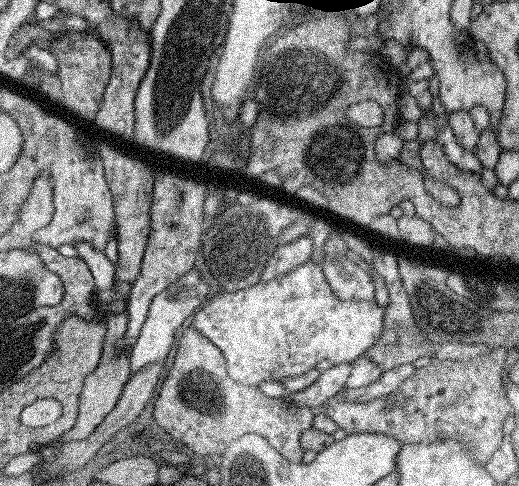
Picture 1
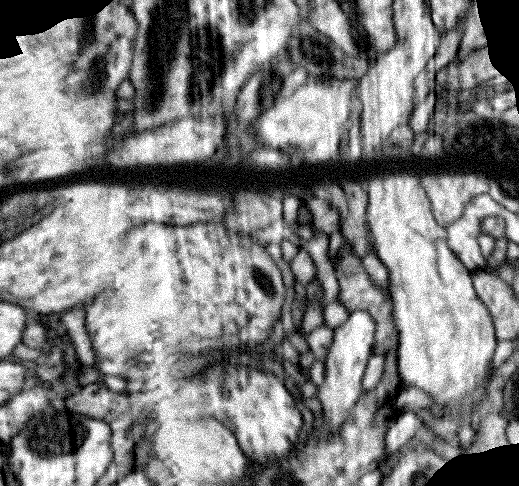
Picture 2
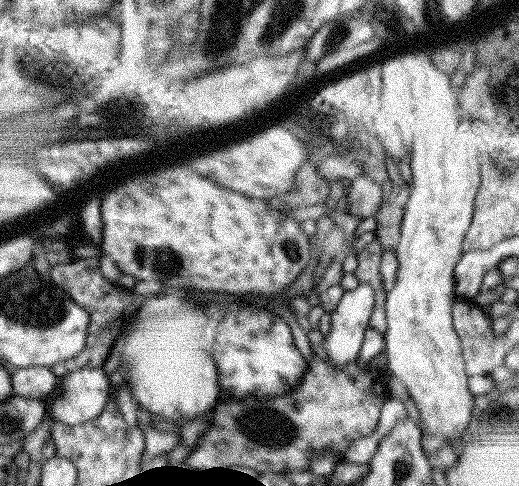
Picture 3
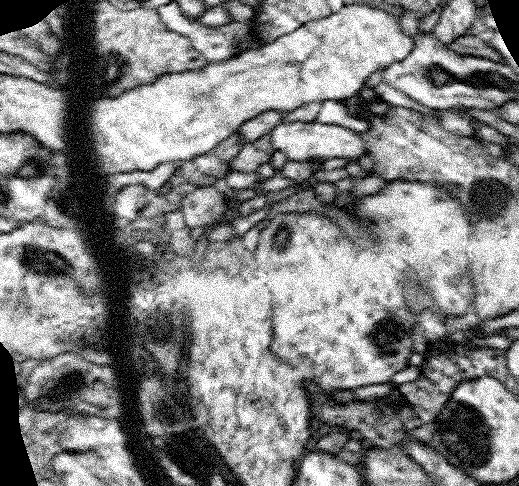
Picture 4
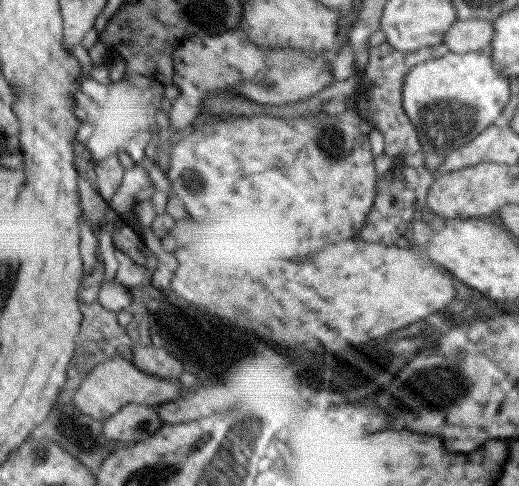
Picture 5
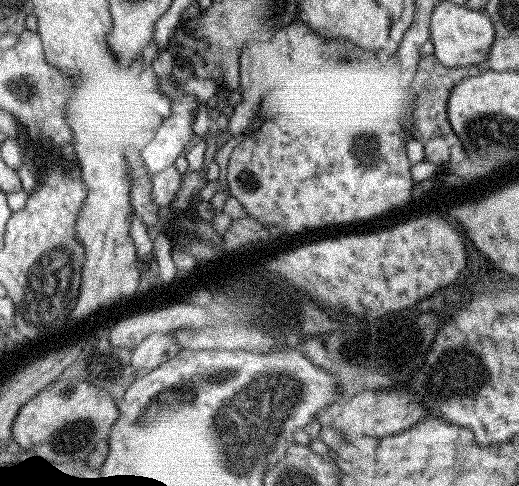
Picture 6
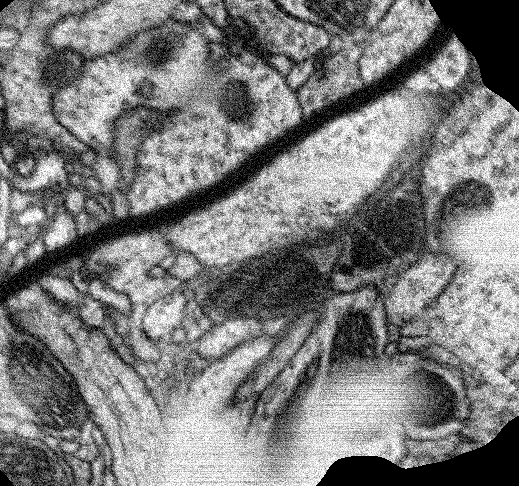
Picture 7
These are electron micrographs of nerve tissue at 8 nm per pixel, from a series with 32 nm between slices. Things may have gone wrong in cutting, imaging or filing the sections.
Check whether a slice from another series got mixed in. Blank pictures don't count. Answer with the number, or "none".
1

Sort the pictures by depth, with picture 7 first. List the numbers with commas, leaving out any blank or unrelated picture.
7, 6, 5, 4, 3, 2

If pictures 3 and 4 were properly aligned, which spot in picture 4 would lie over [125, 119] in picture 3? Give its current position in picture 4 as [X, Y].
[198, 456]

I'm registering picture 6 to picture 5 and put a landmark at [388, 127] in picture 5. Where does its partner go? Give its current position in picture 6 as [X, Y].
[429, 138]

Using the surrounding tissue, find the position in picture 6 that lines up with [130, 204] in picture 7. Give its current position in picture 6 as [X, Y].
[232, 150]

